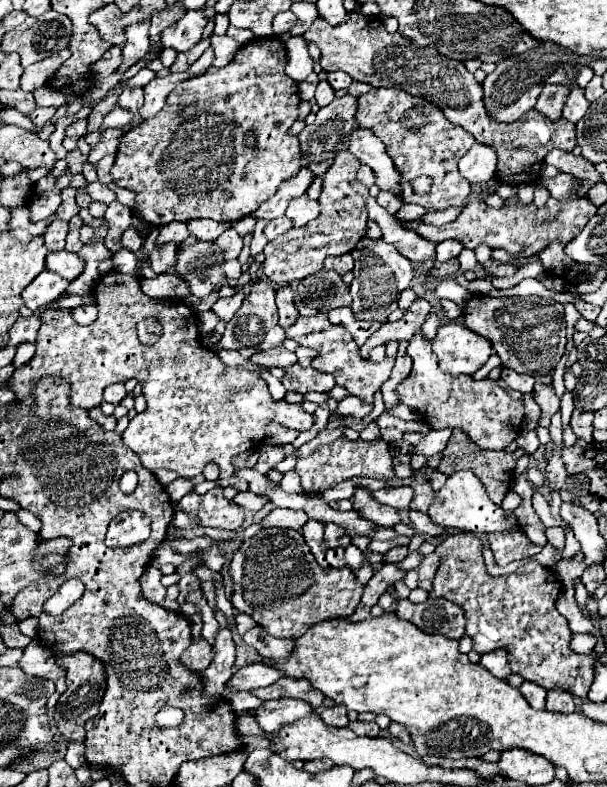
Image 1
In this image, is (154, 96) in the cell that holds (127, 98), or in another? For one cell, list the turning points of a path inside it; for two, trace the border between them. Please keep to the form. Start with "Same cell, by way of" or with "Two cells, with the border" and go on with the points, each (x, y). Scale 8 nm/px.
Two cells, with the border (143, 88), (144, 104), (142, 105), (142, 108), (139, 109), (139, 114), (142, 117), (144, 117), (144, 120)

